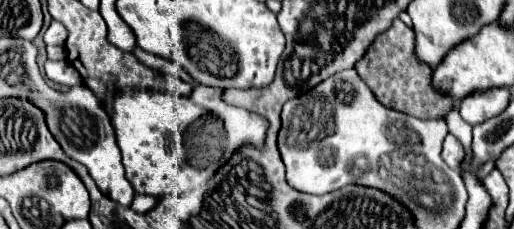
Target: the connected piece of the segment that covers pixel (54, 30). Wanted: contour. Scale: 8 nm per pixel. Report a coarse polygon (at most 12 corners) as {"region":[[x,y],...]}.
{"region":[[52,21],[44,33],[46,45],[64,45],[64,25]]}

